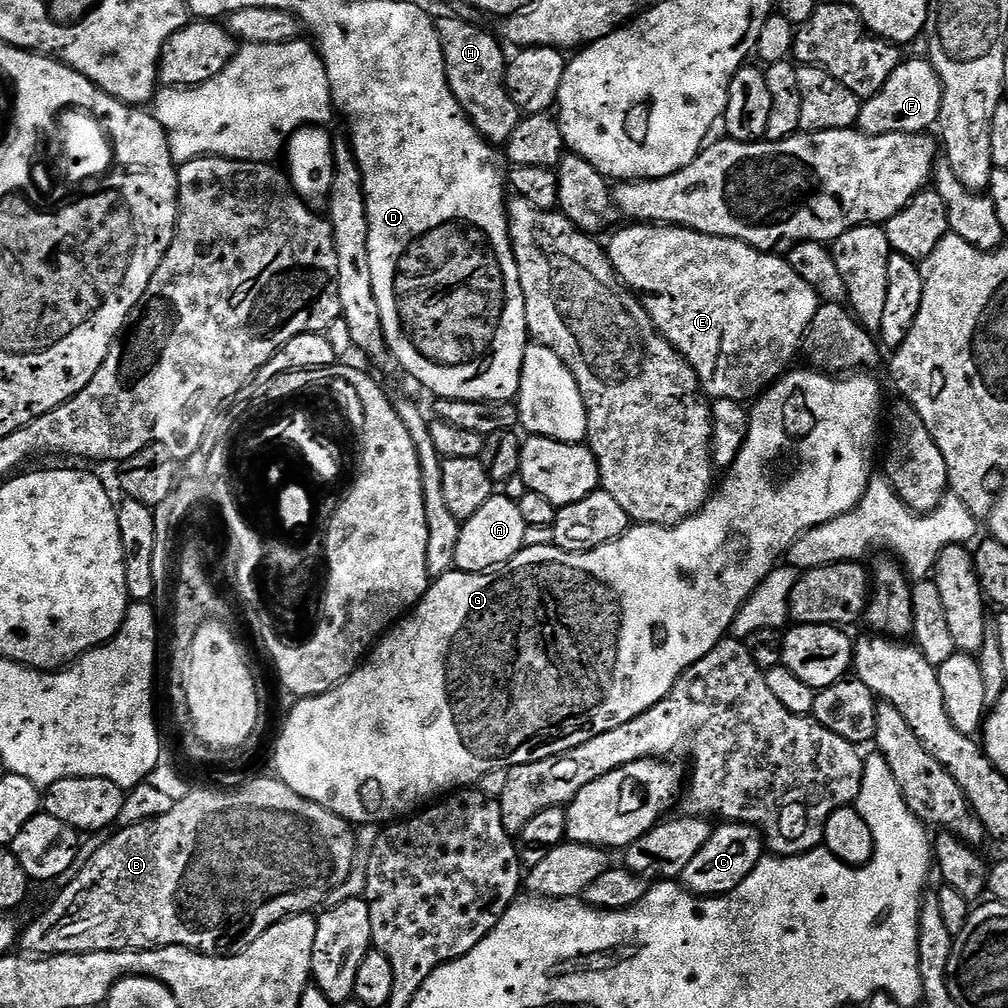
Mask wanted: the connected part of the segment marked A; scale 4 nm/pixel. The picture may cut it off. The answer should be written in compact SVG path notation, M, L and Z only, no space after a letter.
M502 494L492 495L478 514L461 523L458 550L454 550L456 568L461 572L491 572L507 566L525 547L524 535L528 528L528 524L522 522L522 510L518 510L515 500Z

